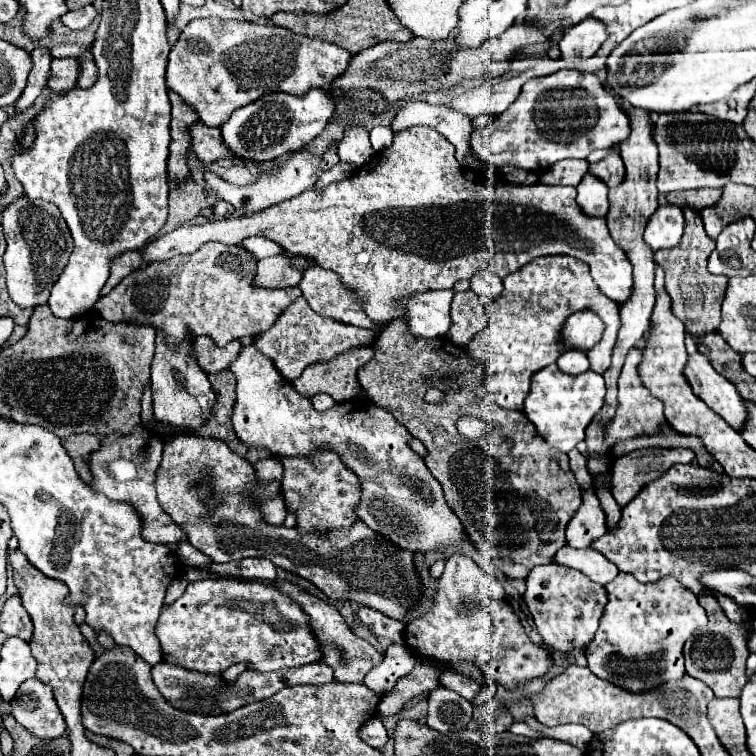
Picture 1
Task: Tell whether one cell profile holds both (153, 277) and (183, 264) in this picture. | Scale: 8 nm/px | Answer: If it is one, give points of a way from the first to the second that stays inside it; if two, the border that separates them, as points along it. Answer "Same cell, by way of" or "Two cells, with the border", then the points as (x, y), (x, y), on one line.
Same cell, by way of (168, 272)

